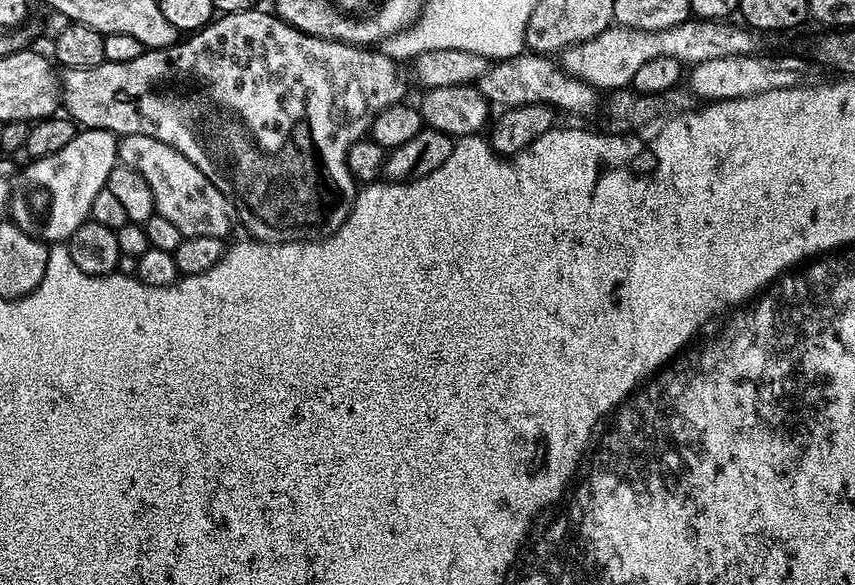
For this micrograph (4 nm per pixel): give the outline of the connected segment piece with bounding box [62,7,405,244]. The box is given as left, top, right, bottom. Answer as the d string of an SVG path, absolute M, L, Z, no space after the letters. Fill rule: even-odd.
M254 7L247 8L244 12L217 15L211 24L207 24L199 32L191 33L183 42L174 43L168 48L146 50L138 58L134 58L134 62L105 62L90 70L67 70L62 76L62 104L65 109L68 107L67 115L84 128L101 128L120 136L146 134L150 138L158 138L158 142L166 142L166 146L174 146L178 154L190 158L190 162L194 162L194 166L198 166L198 170L202 170L202 174L206 174L206 178L210 178L210 182L214 182L214 186L218 186L218 190L228 196L236 207L239 223L248 227L249 237L270 244L291 240L323 240L326 236L333 236L342 226L342 222L346 222L352 204L356 201L358 185L346 164L346 154L350 146L361 140L371 129L376 113L405 99L404 80L400 77L401 65L390 59L385 52L368 46L307 36L305 32L290 26L271 11L260 11L259 7Z

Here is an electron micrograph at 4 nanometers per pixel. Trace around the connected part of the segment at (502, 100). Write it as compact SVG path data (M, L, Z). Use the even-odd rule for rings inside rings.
M527 50L518 56L497 59L486 70L486 74L482 74L482 78L476 81L475 86L482 94L482 98L488 100L489 105L496 107L497 104L497 109L500 110L527 104L548 104L561 113L588 116L595 108L597 111L602 100L597 89L564 71L555 59Z

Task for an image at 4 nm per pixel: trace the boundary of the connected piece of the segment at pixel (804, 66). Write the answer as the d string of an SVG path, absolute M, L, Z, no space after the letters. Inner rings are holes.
M731 56L730 58L710 58L708 62L691 65L686 76L686 87L697 101L715 102L750 98L754 94L766 94L766 90L790 90L803 88L817 79L817 69L811 59L800 56Z

